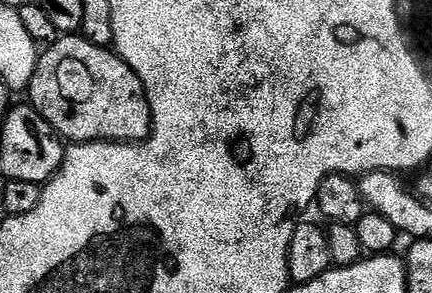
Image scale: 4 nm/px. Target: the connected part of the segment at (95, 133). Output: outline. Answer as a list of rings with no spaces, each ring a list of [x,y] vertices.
[[[67,33],[38,56],[31,73],[30,106],[72,144],[114,141],[141,143],[151,133],[151,106],[145,89],[114,50],[93,45],[82,34]]]

